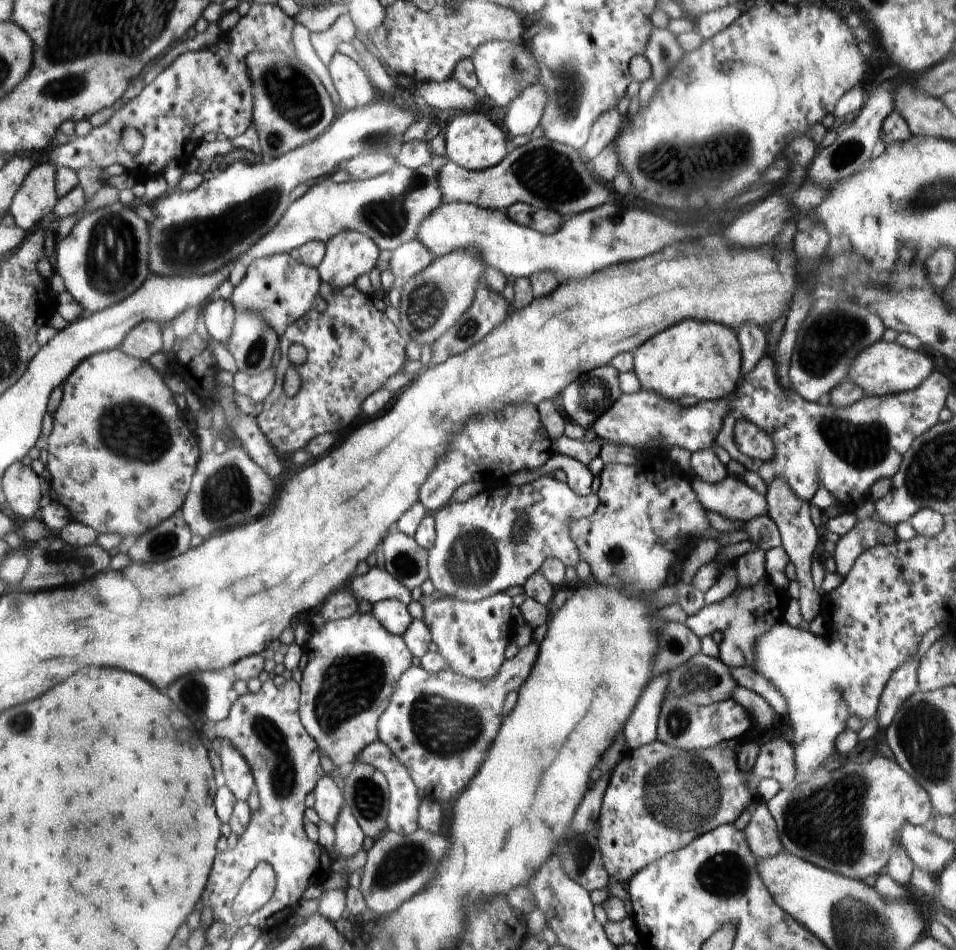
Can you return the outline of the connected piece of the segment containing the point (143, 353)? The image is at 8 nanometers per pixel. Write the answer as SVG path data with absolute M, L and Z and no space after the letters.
M145 320L143 324L137 324L133 332L125 338L121 348L127 352L127 356L149 360L153 354L163 350L163 326L155 320Z

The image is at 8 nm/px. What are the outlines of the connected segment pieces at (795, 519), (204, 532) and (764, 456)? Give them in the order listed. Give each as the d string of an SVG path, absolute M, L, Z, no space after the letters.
M777 478L777 480L771 480L771 486L767 488L765 492L765 500L767 500L767 516L775 522L777 530L779 530L779 536L781 536L781 546L783 550L787 552L791 564L795 566L795 574L797 574L797 580L793 582L797 588L799 588L799 608L801 608L801 616L803 616L803 626L807 628L809 622L813 622L813 618L817 614L823 614L823 600L819 598L819 594L815 594L815 588L813 588L813 578L809 574L809 564L811 564L811 558L819 552L819 544L823 542L819 536L817 536L817 526L813 524L811 520L811 510L809 510L809 502L803 500L803 498L797 498L795 492L789 488L789 484L785 484L785 480Z
M235 446L227 448L223 456L215 452L201 454L197 474L193 476L193 488L189 490L189 500L181 512L195 536L209 538L219 530L243 526L263 516L273 504L275 492L277 490L271 474L267 474L265 468L261 468L247 452L243 452L241 446Z
M739 422L735 424L735 436L737 436L737 448L749 456L755 458L759 462L767 462L775 456L775 446L771 442L771 436L767 432L763 432L761 428L757 428L751 422Z

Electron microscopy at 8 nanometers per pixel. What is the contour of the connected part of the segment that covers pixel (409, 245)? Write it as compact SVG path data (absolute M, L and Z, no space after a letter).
M409 240L391 252L389 272L393 272L393 276L397 278L403 278L401 286L405 286L411 278L415 278L419 272L429 268L433 262L435 256L431 250L425 248L423 242Z

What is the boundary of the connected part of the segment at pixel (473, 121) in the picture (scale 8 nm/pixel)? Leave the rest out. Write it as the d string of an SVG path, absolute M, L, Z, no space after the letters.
M463 114L455 118L447 128L447 148L449 148L449 160L461 164L463 168L471 172L483 172L489 168L497 168L509 154L509 132L503 132L497 124L493 124L485 114Z

